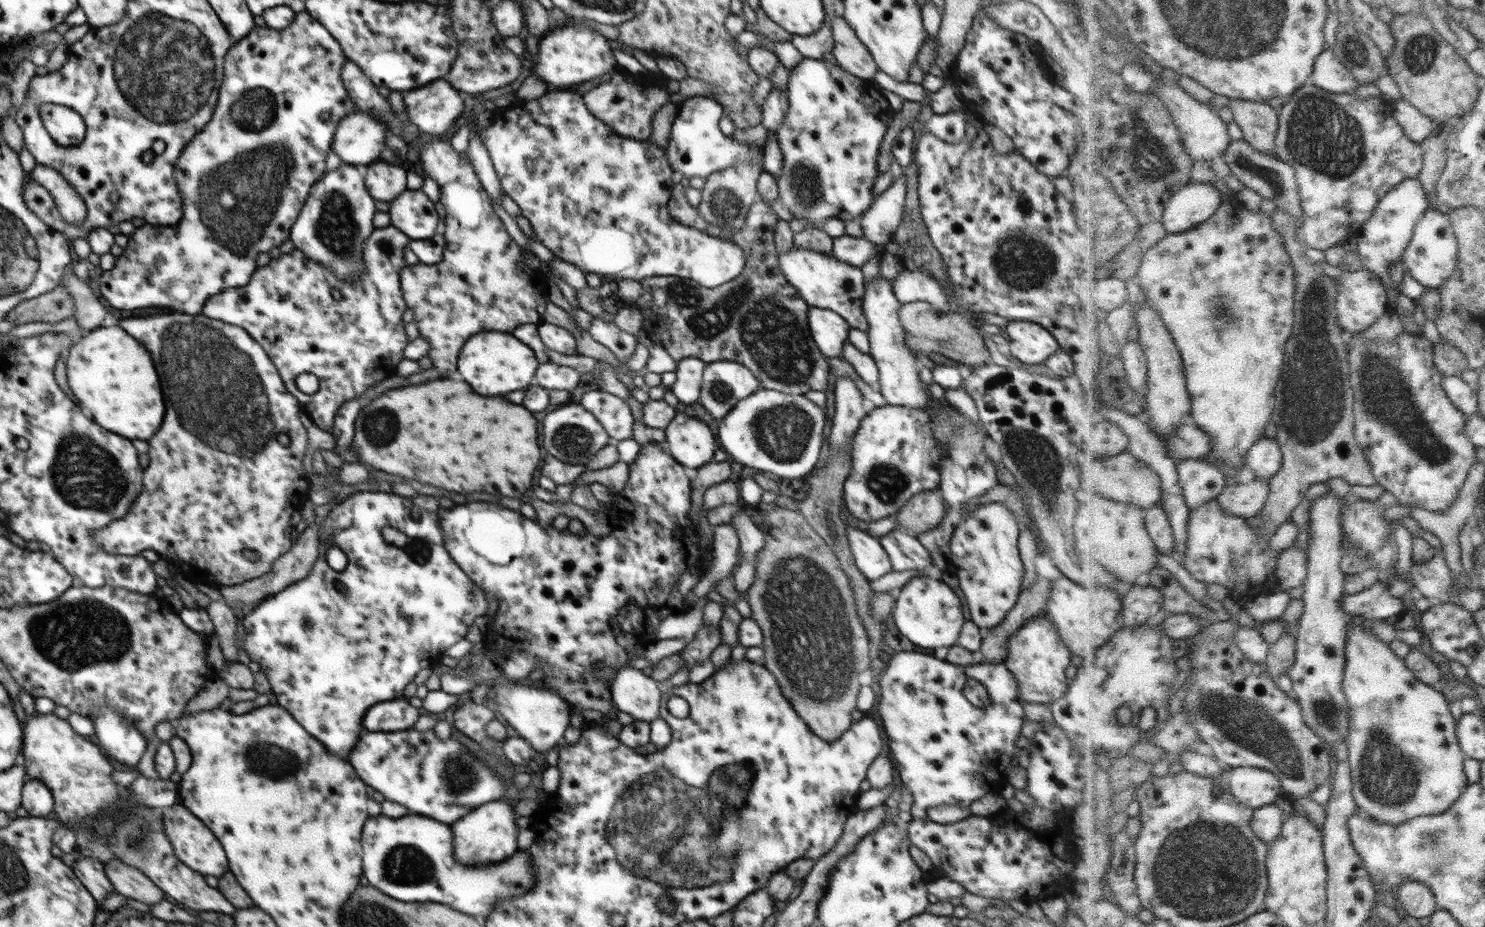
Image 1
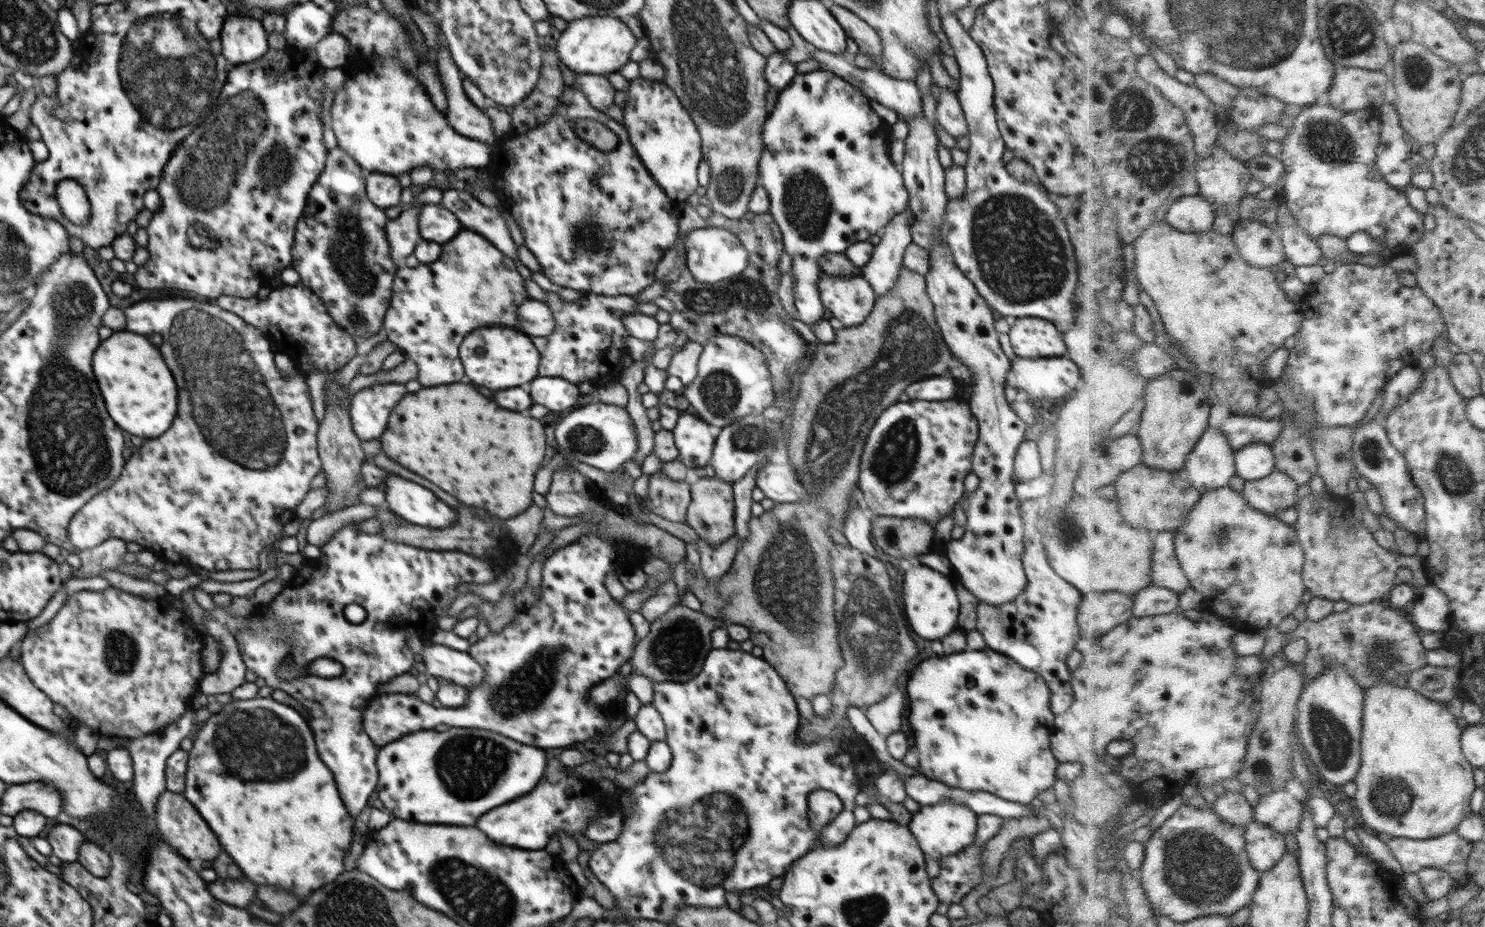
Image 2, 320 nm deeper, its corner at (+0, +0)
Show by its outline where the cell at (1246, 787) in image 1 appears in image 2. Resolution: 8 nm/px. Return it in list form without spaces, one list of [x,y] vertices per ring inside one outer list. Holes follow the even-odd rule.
[[[1280,789],[1268,797],[1262,797],[1256,808],[1256,818],[1264,824],[1270,824],[1280,832],[1296,835],[1301,831],[1304,820],[1305,804],[1296,800],[1292,792]]]

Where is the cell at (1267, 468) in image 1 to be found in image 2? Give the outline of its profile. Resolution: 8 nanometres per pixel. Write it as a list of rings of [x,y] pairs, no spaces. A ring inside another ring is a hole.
[[[1257,442],[1245,446],[1236,453],[1239,476],[1247,481],[1266,478],[1277,468],[1273,445]]]

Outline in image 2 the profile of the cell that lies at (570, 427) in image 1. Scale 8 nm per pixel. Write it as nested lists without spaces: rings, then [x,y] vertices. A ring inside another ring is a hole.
[[[600,400],[569,410],[556,425],[555,438],[559,448],[570,452],[572,458],[606,473],[618,470],[637,456],[637,432],[630,413],[625,407]]]

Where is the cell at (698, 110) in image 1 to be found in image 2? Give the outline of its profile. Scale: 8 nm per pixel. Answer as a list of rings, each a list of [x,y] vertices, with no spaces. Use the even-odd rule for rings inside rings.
[[[640,76],[629,82],[630,86],[625,91],[628,97],[626,106],[621,108],[629,140],[634,144],[640,161],[663,191],[676,202],[684,202],[699,187],[698,165],[703,157],[699,130],[684,105],[680,105],[674,91],[662,81]]]

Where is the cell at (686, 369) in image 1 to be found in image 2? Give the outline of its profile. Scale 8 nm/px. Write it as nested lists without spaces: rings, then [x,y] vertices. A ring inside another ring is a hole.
[[[686,341],[680,351],[674,353],[667,373],[677,376],[683,386],[687,387],[697,377],[698,361],[702,351],[703,346],[700,343]]]

